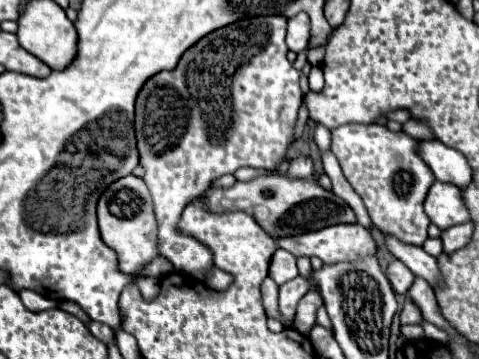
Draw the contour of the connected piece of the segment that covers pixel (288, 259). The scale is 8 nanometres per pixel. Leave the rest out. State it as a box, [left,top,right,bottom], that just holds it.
[270,250,298,286]

